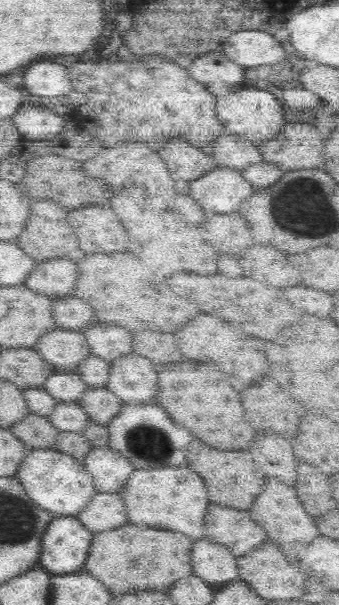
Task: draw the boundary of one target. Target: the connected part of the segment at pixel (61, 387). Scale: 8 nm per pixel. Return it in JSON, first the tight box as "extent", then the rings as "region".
{"extent":[41,370,90,402],"region":[[[74,370],[55,372],[41,387],[59,402],[76,402],[90,388]]]}

